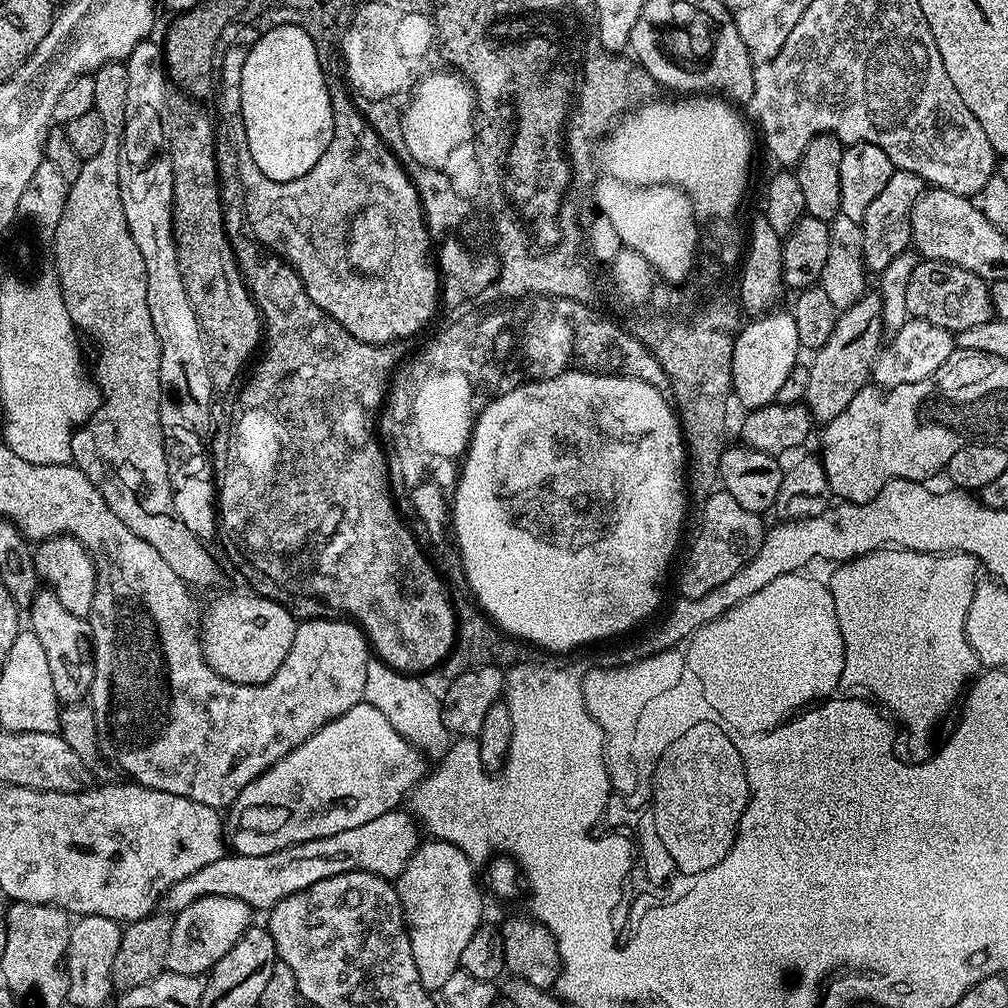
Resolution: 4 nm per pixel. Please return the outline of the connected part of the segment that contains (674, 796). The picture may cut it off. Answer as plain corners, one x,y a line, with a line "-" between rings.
711,719
699,724
699,732
698,742
683,740
669,746
652,776
652,813
656,833
661,842
668,844
676,860
679,860
677,873
685,872
688,878
699,876
701,872
710,870
710,866
718,866
716,860
730,854
740,819
748,805
748,779
743,769
742,753
731,735
723,735
721,725

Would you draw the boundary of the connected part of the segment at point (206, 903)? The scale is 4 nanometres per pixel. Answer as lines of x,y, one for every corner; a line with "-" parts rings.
203,896
181,912
175,913
170,934
170,954
167,971
202,976
212,968
238,942
247,928
253,927
254,909
246,902
229,896

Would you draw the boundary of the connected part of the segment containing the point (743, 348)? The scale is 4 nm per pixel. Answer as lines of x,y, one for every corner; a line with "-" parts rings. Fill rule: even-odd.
769,310
762,316
749,319
736,336
732,356
732,390
735,399
745,404
745,409
773,403
784,379
798,363
796,352
801,351
798,326
794,326
791,311
780,311

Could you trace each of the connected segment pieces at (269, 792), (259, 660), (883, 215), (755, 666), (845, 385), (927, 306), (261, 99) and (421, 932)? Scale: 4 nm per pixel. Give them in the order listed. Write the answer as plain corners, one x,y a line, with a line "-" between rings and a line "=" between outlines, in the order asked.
365,702
356,704
350,710
346,710
346,714
334,718
329,724
322,725
313,736
306,738
306,742
302,742
297,748
290,750
290,754
283,756
278,762
274,762
274,766
270,766
258,778
254,778
254,782
250,782
250,786
246,786
246,790
242,790
242,794
238,794
238,798
226,812
227,843
235,855
265,856
271,852
289,848
292,844
310,842
314,838
330,838
330,834
342,834
342,830
354,830
354,826
363,826
364,823
371,822
372,819
378,818
382,814
399,809
412,789
424,779
426,775
424,760
426,760
425,753
409,743
407,738
397,730
394,730
394,726
390,724
382,711
=
247,595
220,596
209,602
200,617
200,649
222,678
239,684
264,684
286,662
298,622
278,601
=
894,170
890,174
890,182
882,186
881,192
870,202
866,209
864,219
860,221
862,230
862,254
864,255
864,266
869,273
878,274
886,270
886,266
904,251
909,249
912,242
912,231
910,230
910,213
914,202
926,190
926,185
918,174
910,174
=
794,571
774,578
766,589
768,608
756,608
755,599
743,600
727,608
696,636
691,651
692,668
707,685
709,704
714,706
712,713
720,724
730,722
744,732
764,730
798,704
822,701
824,692
835,684
840,672
841,644
837,636
838,614
834,610
834,598
823,579
811,580
804,575
808,574
=
865,291
858,302
837,315
834,332
830,334
826,346
815,349
813,356
816,357
808,364
810,383
806,385
803,403
812,411
813,421
821,425
828,424
838,418
846,406
850,406
850,398
854,398
854,394
858,394
858,390
869,383
872,367
885,336
879,291
=
921,259
910,283
906,285
906,310
913,320
934,322
953,334
970,330
970,326
982,326
982,322
993,319
994,313
989,285
978,274
962,270
962,266
947,264
941,260
=
278,25
263,32
248,48
240,89
246,142
258,170
274,182
302,178
322,158
334,134
330,94
307,30
=
428,838
409,858
402,874
395,881
396,893
400,895
400,905
404,911
404,923
408,925
414,966
418,966
418,978
422,978
422,986
426,986
433,994
443,990
450,974
460,968
460,955
462,950
466,950
466,942
474,938
485,919
484,900
480,897
479,886
476,885
476,872
470,858
466,858
466,854
462,854
458,846
439,838

